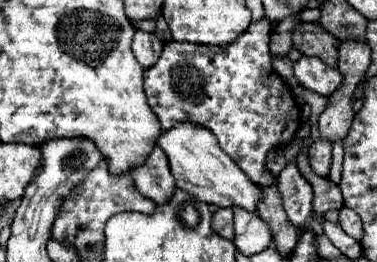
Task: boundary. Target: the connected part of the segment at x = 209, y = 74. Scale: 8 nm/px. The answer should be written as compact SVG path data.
M261 17L259 21L253 21L249 29L245 29L245 35L241 35L237 43L229 43L229 47L197 47L197 43L177 43L175 39L171 39L163 45L161 59L143 73L149 107L161 121L161 129L167 131L177 121L191 121L211 129L219 139L221 149L257 185L273 183L273 175L265 167L265 157L271 149L287 145L295 137L295 131L299 129L301 121L301 111L291 91L285 87L279 75L271 75L273 67L269 53L269 37L271 21L267 17Z

